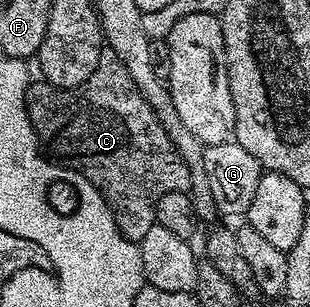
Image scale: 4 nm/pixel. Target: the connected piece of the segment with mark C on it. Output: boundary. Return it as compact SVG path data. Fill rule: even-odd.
M102 45L100 66L91 72L80 88L63 90L44 80L30 81L29 90L25 93L25 107L38 143L62 167L84 174L85 179L105 195L105 203L112 210L117 227L135 243L139 244L156 223L155 208L159 204L159 196L167 196L167 192L172 190L188 191L193 185L189 165L181 159L173 145L173 137L165 131L152 104L143 96L135 80L131 80L131 72L127 72L115 48Z

